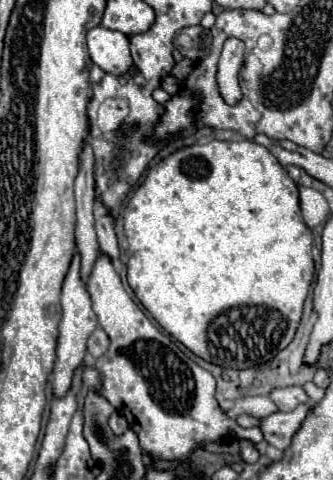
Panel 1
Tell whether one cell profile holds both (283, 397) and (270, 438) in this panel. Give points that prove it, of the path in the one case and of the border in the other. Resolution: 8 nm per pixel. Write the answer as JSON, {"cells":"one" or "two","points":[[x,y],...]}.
{"cells":"two","points":[[278,411],[292,412],[293,410],[295,410],[295,408],[297,408],[297,406],[299,406],[299,404],[311,403]]}

